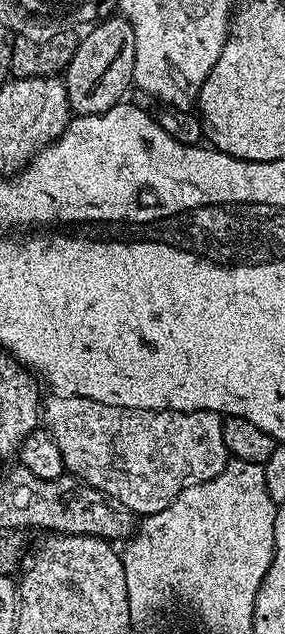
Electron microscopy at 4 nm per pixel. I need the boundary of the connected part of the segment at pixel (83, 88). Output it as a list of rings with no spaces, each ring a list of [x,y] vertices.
[[[125,17],[108,19],[103,24],[87,30],[80,49],[74,51],[72,61],[64,72],[64,82],[70,110],[75,116],[99,115],[108,109],[118,106],[127,98],[126,90],[131,90],[134,81],[134,62],[136,61],[136,33]]]

